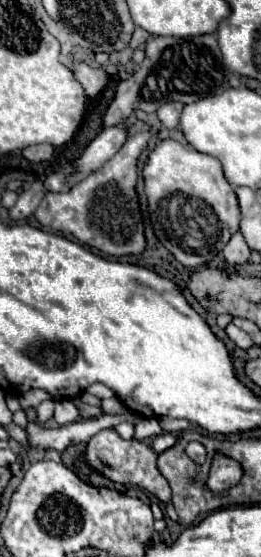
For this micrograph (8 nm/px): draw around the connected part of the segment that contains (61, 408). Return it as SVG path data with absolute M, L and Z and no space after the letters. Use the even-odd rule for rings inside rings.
M63 399L63 401L55 403L55 415L53 417L59 425L67 425L67 423L77 421L79 413L77 413L77 407L69 399Z

